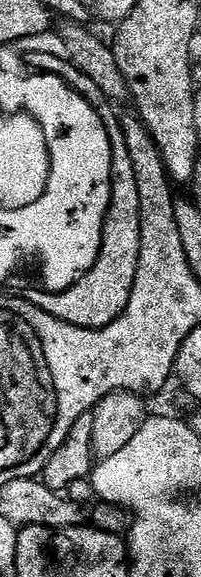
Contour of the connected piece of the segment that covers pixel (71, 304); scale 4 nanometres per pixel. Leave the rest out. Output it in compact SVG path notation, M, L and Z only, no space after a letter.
M28 51L24 55L24 63L31 72L60 77L60 81L64 81L84 101L88 101L88 105L92 105L92 109L102 118L102 124L108 133L112 157L110 200L102 222L102 248L97 261L67 291L37 289L38 291L25 292L24 298L26 302L68 325L99 331L101 327L112 325L112 321L116 321L124 313L132 297L140 257L140 192L136 186L136 172L132 170L132 157L128 157L128 141L124 141L122 119L114 112L115 104L107 99L100 85L96 85L92 77L84 77L84 73L80 73L80 69L76 69L69 59Z

